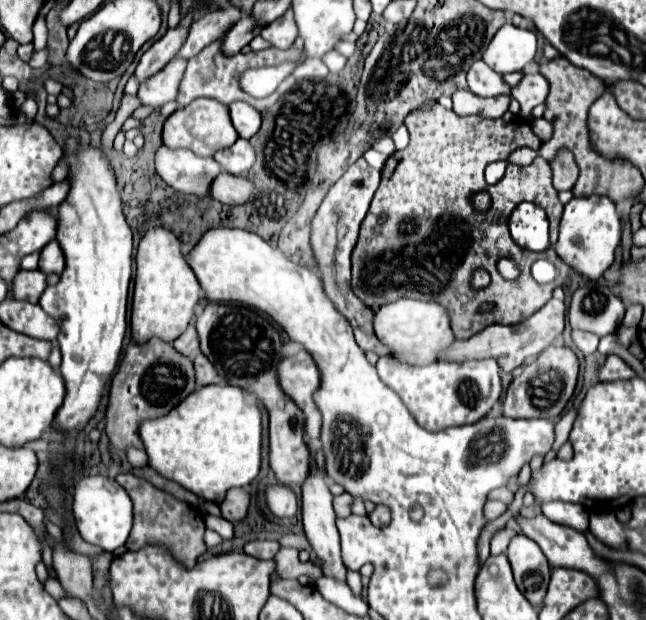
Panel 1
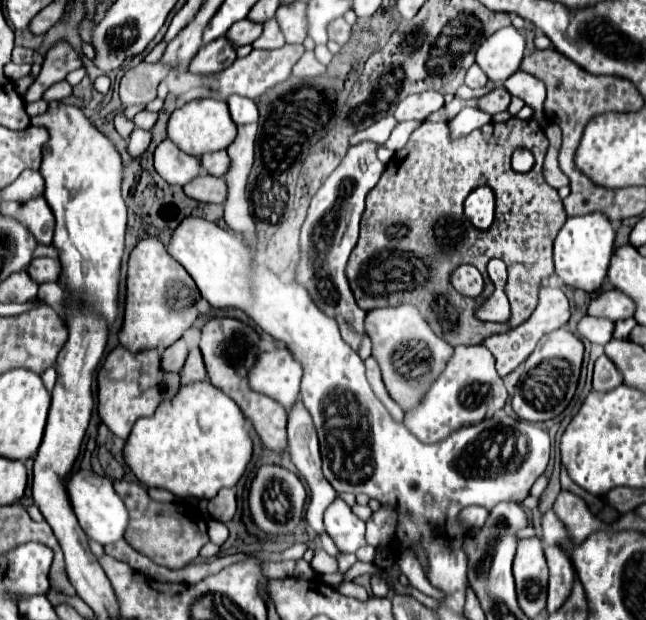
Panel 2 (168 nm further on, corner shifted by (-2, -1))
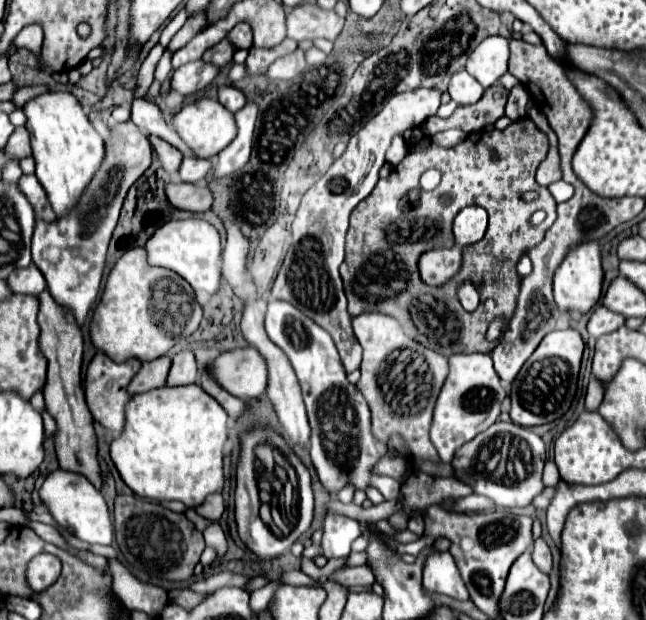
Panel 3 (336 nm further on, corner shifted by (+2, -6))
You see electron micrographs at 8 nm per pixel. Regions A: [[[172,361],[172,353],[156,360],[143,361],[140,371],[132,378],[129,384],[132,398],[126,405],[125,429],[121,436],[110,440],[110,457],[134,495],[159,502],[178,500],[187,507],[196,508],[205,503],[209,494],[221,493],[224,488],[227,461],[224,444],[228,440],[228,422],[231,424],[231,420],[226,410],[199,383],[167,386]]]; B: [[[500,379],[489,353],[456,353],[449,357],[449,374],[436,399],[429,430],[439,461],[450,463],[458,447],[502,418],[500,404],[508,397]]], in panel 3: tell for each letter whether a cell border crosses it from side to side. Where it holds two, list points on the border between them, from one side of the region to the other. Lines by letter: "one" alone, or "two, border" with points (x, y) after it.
A: two, border (166, 385), (149, 389), (132, 395)
B: one

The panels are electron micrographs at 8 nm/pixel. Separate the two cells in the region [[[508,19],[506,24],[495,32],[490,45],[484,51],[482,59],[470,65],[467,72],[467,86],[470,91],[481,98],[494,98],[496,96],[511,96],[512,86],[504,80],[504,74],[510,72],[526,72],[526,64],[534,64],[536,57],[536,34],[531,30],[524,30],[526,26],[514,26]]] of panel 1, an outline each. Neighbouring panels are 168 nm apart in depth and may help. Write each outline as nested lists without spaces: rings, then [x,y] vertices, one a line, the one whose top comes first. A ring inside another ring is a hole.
[[[508,19],[495,32],[481,60],[490,68],[504,75],[510,72],[526,72],[526,64],[534,64],[536,57],[536,34],[524,30],[526,26],[514,26]]]
[[[476,60],[470,65],[467,72],[467,86],[470,91],[481,98],[494,98],[496,96],[511,96],[512,86],[504,80],[504,76],[488,64],[484,60]]]

